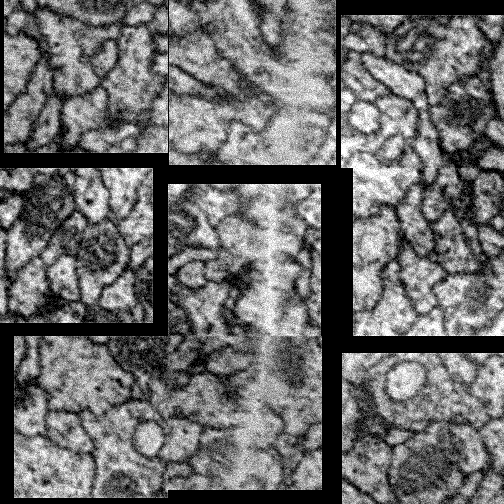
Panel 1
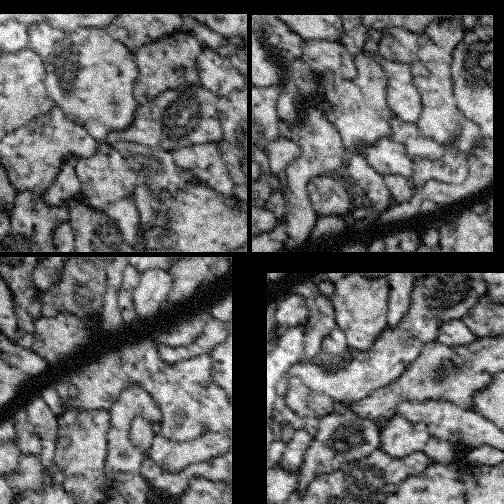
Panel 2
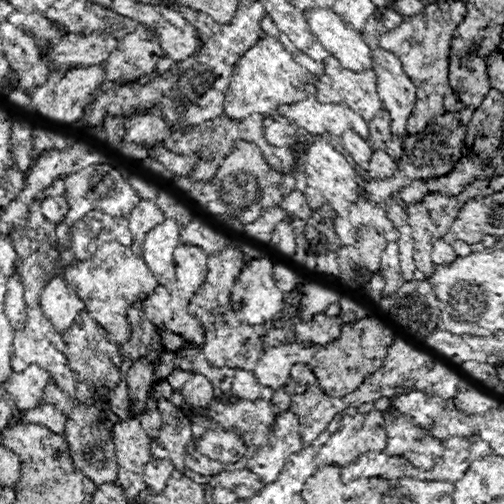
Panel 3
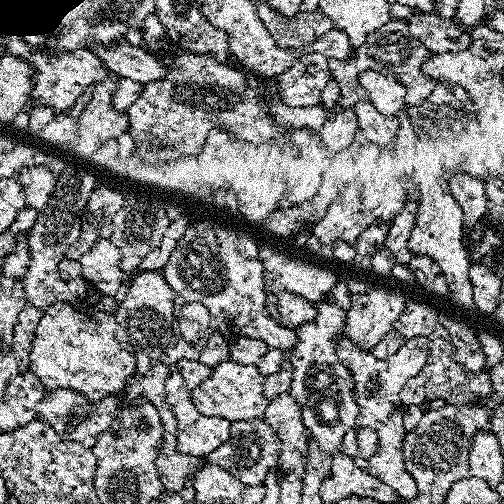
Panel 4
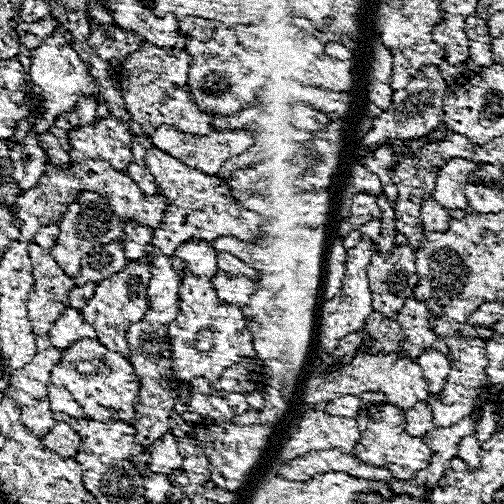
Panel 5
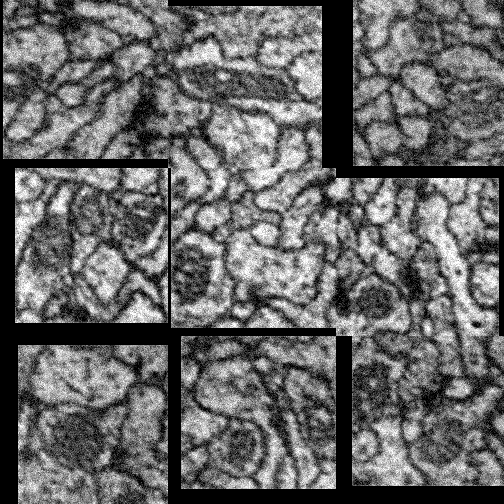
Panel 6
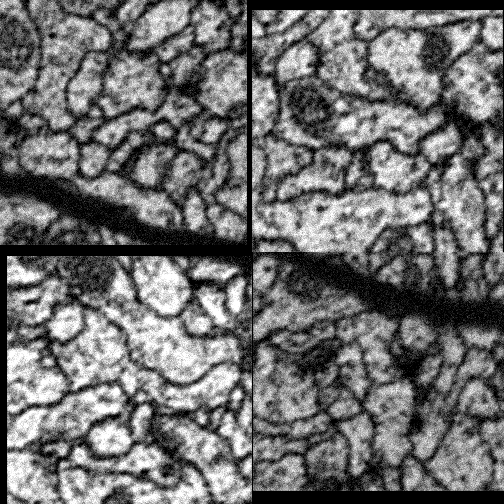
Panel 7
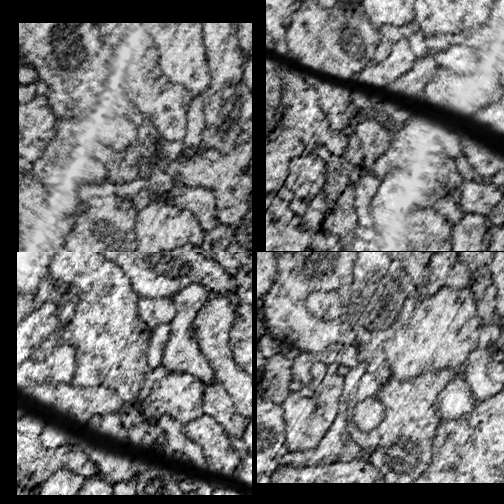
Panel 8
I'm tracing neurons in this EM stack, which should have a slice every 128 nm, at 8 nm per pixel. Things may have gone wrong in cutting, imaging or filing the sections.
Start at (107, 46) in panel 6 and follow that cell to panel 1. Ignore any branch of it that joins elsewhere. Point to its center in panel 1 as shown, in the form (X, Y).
(71, 45)

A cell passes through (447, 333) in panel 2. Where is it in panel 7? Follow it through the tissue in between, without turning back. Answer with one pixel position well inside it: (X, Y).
(67, 324)

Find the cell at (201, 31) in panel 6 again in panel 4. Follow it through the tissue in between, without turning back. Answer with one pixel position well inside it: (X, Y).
(291, 33)

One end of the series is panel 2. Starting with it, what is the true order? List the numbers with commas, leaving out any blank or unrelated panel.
2, 7, 3, 5, 8, 1, 4, 6

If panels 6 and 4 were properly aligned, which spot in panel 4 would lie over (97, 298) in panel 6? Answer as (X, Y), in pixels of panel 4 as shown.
(100, 294)

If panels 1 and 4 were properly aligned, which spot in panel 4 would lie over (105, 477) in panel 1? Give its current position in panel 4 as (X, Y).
(105, 466)

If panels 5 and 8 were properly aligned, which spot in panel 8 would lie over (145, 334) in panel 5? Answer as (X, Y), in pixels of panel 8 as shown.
(384, 284)

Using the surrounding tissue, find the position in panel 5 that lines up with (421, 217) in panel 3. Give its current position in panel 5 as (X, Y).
(408, 171)

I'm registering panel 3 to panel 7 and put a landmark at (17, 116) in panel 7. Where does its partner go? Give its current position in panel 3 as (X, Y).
(462, 120)

